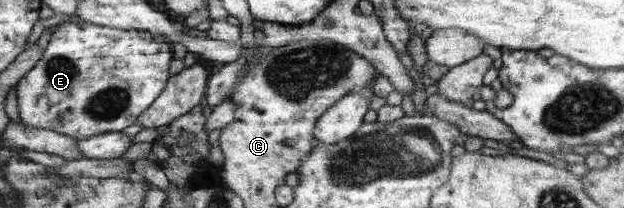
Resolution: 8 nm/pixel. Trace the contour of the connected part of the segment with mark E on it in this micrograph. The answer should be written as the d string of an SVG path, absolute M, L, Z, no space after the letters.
M85 21L63 22L48 40L41 60L16 86L19 120L27 126L53 129L77 140L121 132L136 124L139 116L165 91L171 79L171 62L175 59L172 46L155 42L153 36L151 32L120 30Z

